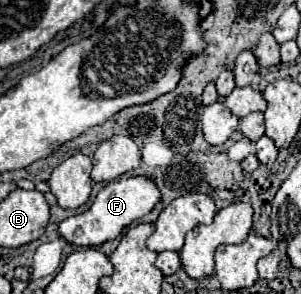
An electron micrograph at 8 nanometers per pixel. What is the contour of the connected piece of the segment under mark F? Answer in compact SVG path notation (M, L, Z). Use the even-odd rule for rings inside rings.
M136 175L136 177L120 177L112 183L108 183L94 199L92 207L80 215L68 217L60 223L60 235L74 245L80 247L98 247L110 239L116 239L124 227L128 227L132 221L148 215L154 205L160 201L160 189L156 183L152 183L150 177Z

